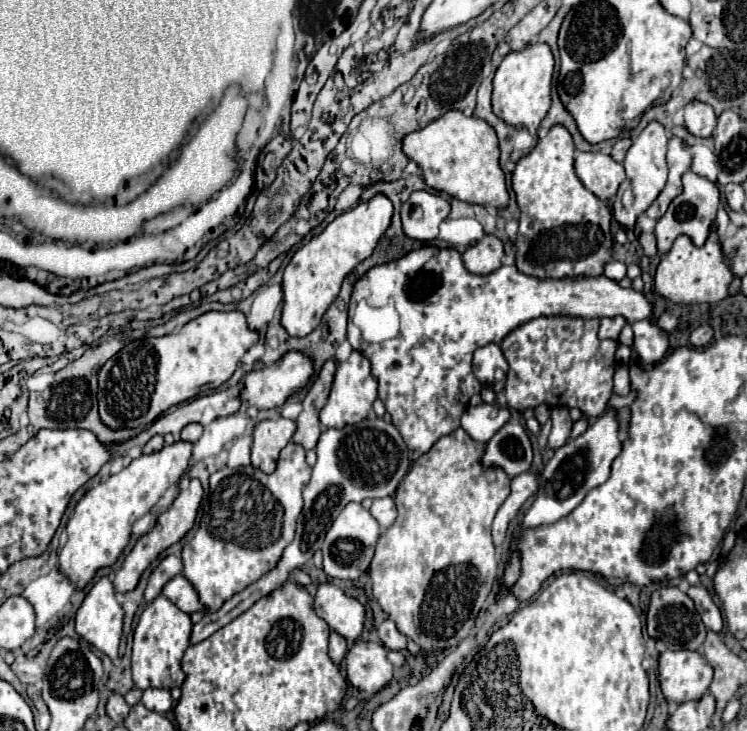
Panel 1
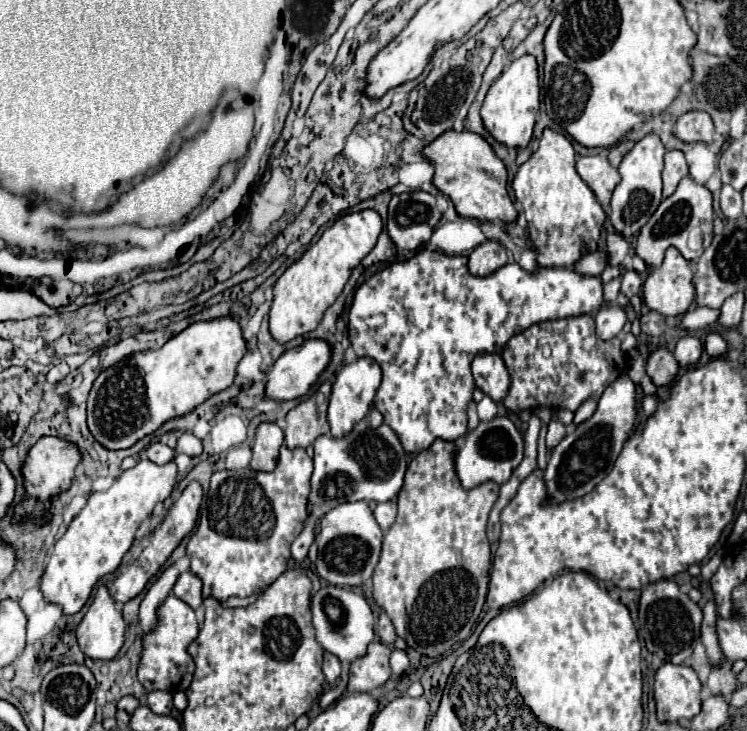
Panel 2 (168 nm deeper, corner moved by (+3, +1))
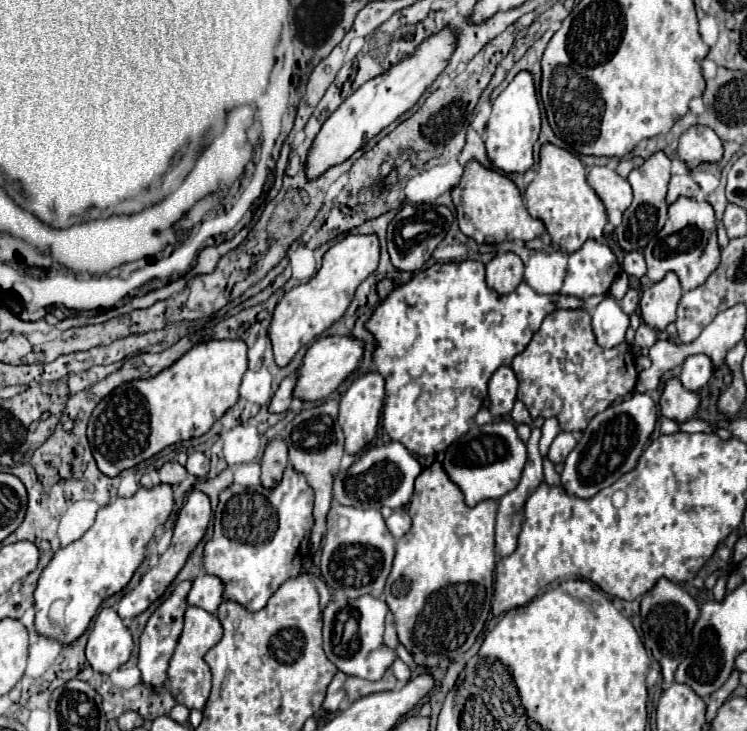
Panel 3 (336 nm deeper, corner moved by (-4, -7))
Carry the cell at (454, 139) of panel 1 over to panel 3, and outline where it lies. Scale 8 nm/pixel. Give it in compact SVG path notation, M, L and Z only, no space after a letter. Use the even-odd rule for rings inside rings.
M471 160L465 166L461 184L451 192L453 204L457 208L459 228L465 236L473 238L477 244L501 244L505 240L535 240L545 232L545 224L529 216L519 188L501 172L485 168Z

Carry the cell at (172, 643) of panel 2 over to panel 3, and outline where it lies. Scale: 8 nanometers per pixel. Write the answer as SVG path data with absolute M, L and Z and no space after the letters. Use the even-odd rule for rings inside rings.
M189 606L185 612L185 628L181 634L181 640L175 648L173 660L169 664L169 690L175 696L175 700L189 710L203 710L211 692L211 670L205 664L203 656L207 650L211 650L223 636L223 626L215 614L205 612L203 608Z

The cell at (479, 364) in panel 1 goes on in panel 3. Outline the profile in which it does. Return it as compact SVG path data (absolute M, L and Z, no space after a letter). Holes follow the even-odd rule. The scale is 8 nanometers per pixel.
M501 366L489 380L489 400L491 414L503 416L509 414L517 400L517 378L509 366Z

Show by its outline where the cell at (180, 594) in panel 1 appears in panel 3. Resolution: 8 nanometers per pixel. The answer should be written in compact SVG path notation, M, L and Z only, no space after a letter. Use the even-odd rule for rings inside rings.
M211 574L199 576L197 580L193 580L193 588L189 592L187 602L207 612L215 612L223 602L223 580Z

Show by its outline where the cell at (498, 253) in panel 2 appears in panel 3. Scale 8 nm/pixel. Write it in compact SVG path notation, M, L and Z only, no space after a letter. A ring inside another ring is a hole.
M497 254L487 264L487 284L499 294L513 292L523 282L523 262L517 254Z

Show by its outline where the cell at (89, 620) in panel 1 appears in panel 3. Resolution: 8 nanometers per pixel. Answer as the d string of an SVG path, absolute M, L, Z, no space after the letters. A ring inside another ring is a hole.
M103 608L87 640L87 660L95 672L111 674L123 666L133 652L131 632L113 608Z

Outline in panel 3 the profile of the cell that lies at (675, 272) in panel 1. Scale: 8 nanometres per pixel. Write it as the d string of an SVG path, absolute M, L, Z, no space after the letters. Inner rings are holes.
M669 272L661 282L645 288L639 302L641 320L657 330L665 330L667 324L675 320L677 300L683 296L681 284L675 272Z

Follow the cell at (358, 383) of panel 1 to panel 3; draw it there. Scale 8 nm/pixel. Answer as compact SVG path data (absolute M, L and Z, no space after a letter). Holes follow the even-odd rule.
M369 372L365 376L359 376L349 386L349 390L341 396L339 426L343 428L343 434L345 434L345 452L347 454L361 454L375 440L379 416L381 416L381 408L383 408L383 398L385 398L385 386L383 386L383 376L379 372Z

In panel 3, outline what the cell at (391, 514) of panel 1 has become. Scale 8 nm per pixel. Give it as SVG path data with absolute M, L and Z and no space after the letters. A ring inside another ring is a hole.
M405 508L395 510L389 518L387 518L387 528L395 538L401 538L409 528L411 528L411 518L407 514Z

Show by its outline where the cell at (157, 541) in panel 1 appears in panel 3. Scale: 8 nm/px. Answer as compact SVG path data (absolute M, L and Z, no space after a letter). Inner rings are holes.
M193 490L185 502L185 506L179 510L179 516L177 516L177 522L175 522L175 530L173 530L173 542L169 546L169 550L159 558L159 564L155 568L151 568L143 578L141 582L121 598L119 606L117 606L117 614L121 618L135 618L139 616L141 612L145 612L155 600L159 600L165 590L169 588L169 584L175 580L175 576L181 572L181 568L185 566L185 560L189 558L189 554L193 552L193 548L203 540L205 532L207 532L207 526L209 526L209 518L211 518L211 506L209 506L209 498L199 492L199 490Z

